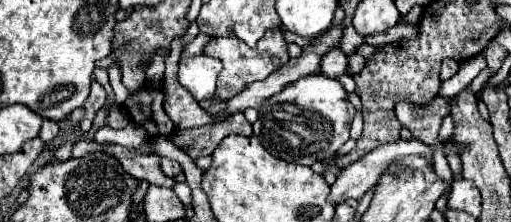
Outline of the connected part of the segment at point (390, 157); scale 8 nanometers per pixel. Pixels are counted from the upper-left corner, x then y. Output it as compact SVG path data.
M399 140L395 144L383 144L375 150L371 150L367 156L359 158L357 162L349 164L347 168L343 168L335 180L335 184L331 186L331 194L329 200L331 204L341 204L349 198L359 200L367 190L371 190L381 174L397 160L409 154L419 154L425 156L429 162L433 160L433 150L429 146L425 146L419 140Z

